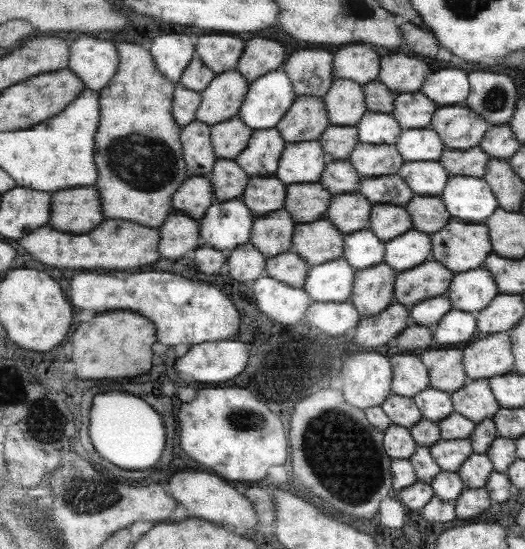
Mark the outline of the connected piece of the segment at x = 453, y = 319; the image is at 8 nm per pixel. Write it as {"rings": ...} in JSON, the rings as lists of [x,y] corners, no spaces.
{"rings":[[[450,309],[438,324],[431,328],[436,343],[446,346],[446,343],[467,341],[476,333],[477,319],[470,313]]]}

